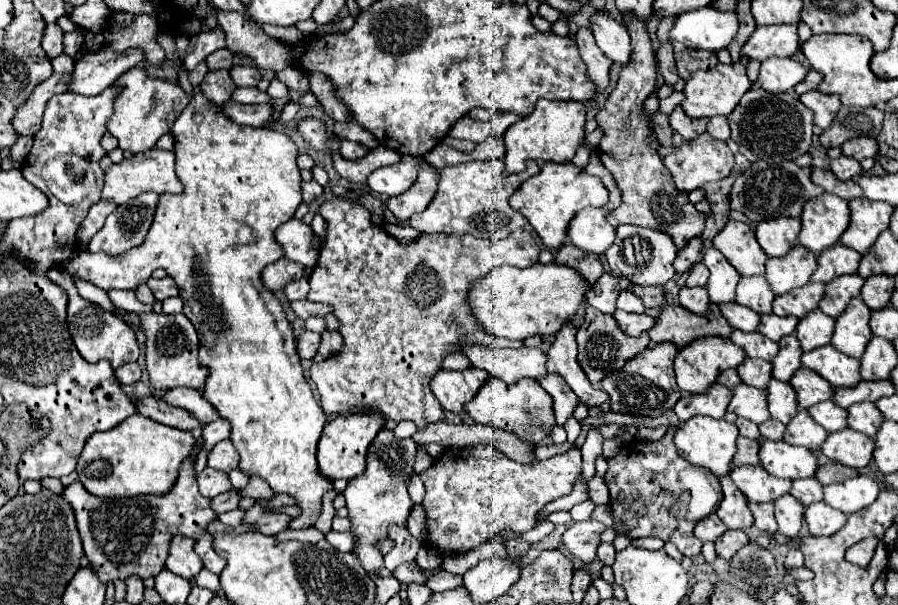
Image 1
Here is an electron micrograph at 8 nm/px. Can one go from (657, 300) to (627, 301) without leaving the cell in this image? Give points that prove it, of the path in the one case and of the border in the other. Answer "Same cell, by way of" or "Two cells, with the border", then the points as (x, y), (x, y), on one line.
Two cells, with the border (628, 289), (631, 290), (633, 294), (639, 296), (639, 298), (643, 301), (643, 304), (646, 307)

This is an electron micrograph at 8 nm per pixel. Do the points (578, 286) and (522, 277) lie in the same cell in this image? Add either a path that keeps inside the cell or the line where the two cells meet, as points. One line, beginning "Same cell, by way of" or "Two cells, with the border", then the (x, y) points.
Same cell, by way of (550, 276)

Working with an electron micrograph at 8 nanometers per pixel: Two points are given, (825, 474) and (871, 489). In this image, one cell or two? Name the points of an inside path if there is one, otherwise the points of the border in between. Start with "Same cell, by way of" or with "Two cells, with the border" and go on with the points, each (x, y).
Two cells, with the border (824, 487), (828, 486), (829, 484), (844, 482), (845, 480), (854, 478), (855, 476), (859, 475)

